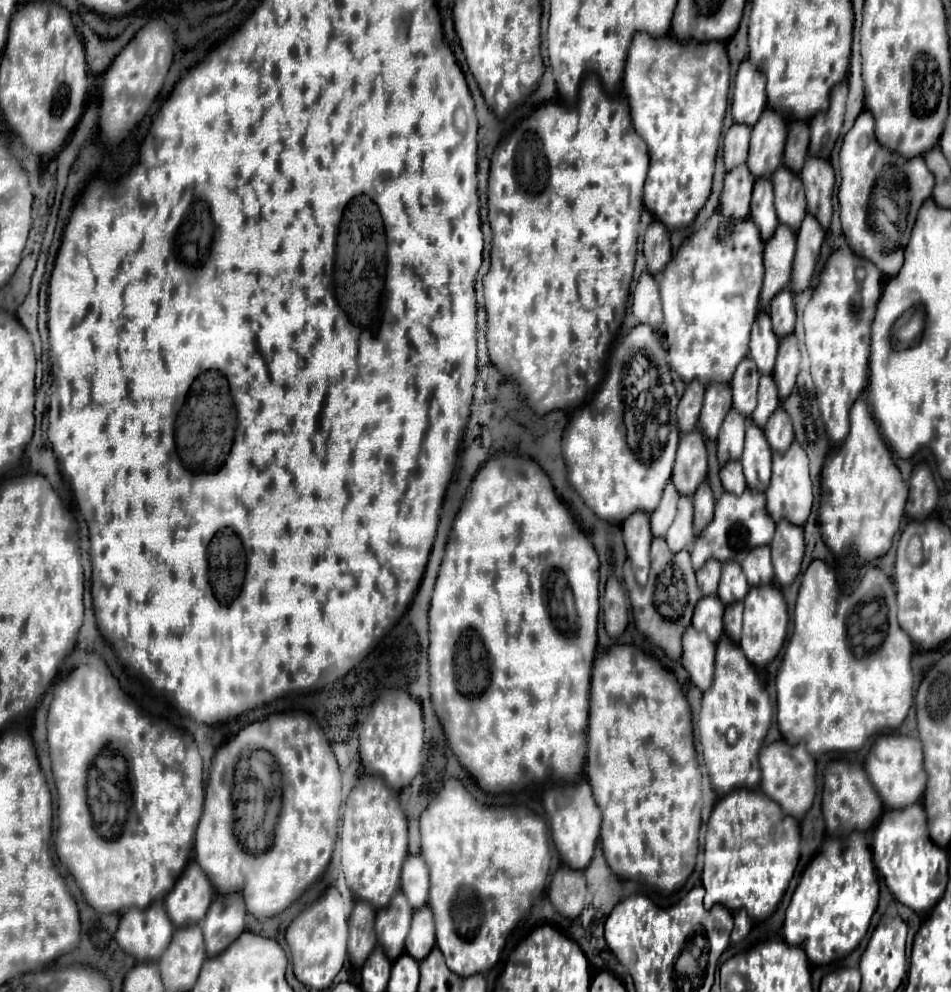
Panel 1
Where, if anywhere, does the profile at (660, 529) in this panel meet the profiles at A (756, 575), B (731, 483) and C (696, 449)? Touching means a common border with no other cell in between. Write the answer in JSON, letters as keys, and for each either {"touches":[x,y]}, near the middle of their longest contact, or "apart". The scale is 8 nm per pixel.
{"A":"apart","B":"apart","C":{"touches":[675,486]}}

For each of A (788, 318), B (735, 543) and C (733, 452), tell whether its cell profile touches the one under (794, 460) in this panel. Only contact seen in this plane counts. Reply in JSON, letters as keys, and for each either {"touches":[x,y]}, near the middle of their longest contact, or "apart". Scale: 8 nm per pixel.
{"A":"apart","B":{"touches":[767,507]},"C":"apart"}

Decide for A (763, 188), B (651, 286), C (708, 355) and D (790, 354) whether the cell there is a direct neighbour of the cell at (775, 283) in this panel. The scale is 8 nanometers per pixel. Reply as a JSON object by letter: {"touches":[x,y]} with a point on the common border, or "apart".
{"A":{"touches":[773,233]},"B":"apart","C":{"touches":[763,275]},"D":"apart"}

